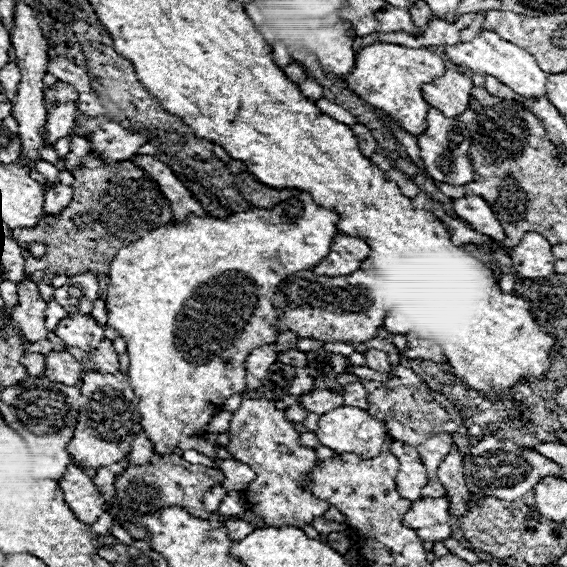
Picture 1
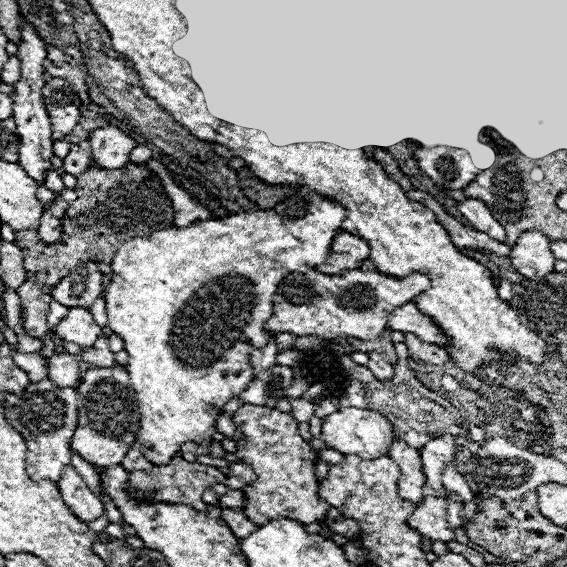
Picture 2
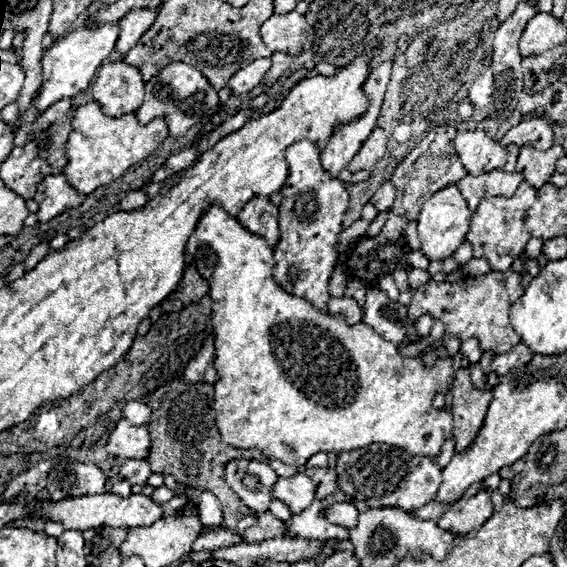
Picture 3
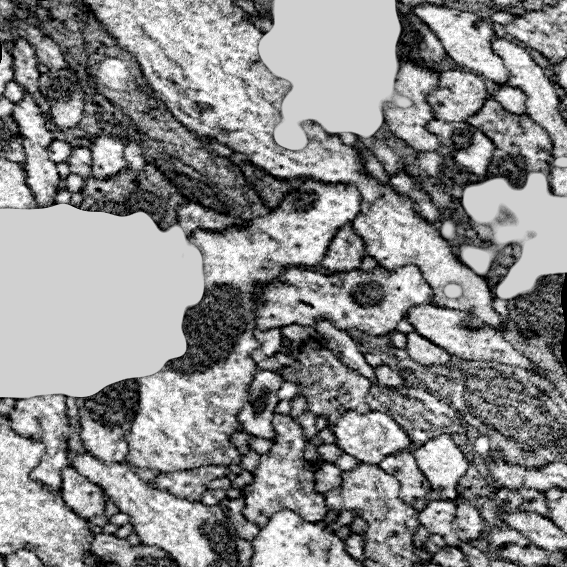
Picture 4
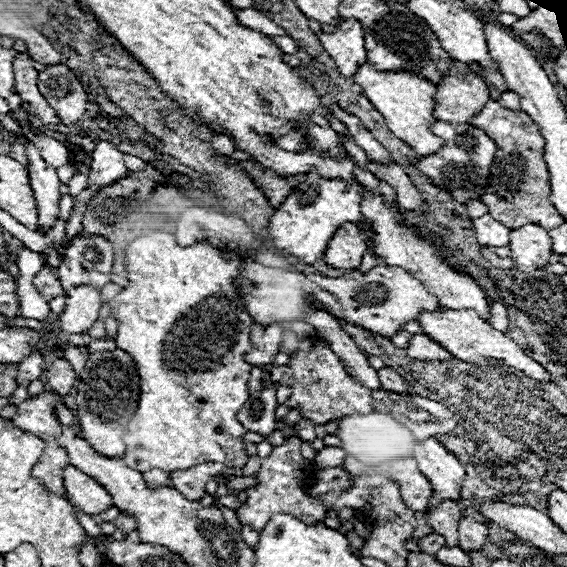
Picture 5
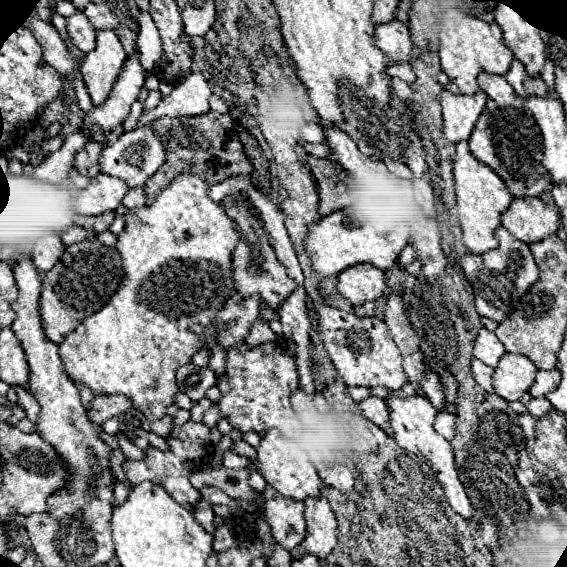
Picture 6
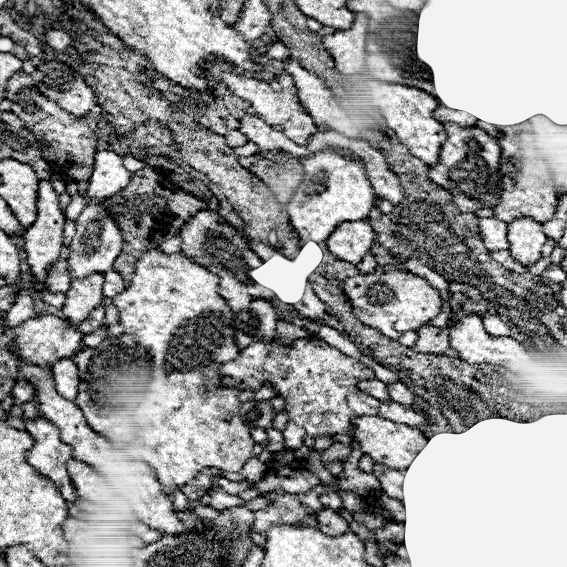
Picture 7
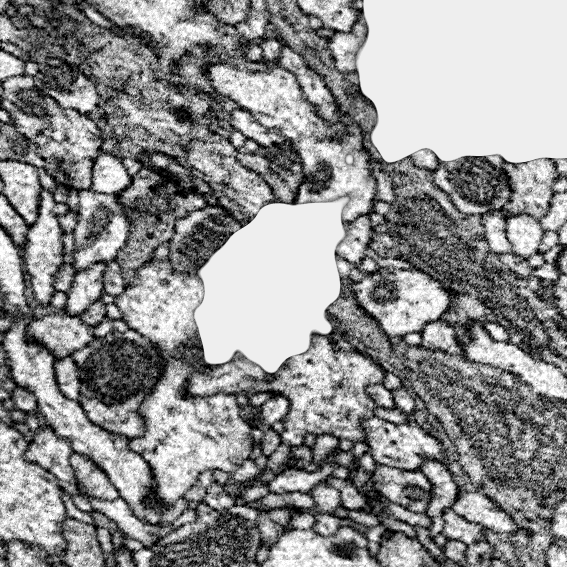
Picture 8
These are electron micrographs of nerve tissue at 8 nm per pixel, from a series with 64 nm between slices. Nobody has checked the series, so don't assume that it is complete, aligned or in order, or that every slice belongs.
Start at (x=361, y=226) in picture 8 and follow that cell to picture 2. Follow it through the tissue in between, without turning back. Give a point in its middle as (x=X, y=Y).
(x=349, y=251)

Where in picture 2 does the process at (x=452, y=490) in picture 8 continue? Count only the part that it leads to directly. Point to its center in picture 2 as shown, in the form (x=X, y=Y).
(x=437, y=453)

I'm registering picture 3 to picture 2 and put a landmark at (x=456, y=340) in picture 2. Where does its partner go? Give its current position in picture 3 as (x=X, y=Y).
(x=362, y=120)

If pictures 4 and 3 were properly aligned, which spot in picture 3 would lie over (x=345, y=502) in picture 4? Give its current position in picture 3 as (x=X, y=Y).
(x=508, y=251)

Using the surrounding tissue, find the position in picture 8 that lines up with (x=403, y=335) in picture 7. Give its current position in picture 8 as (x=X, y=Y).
(x=403, y=335)

